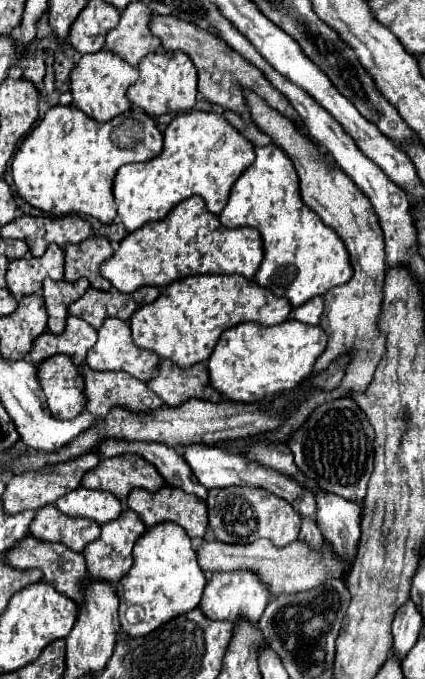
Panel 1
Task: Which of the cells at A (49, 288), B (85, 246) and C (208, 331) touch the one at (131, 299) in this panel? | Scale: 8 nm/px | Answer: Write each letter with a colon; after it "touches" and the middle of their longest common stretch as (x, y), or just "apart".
A: touches (76, 300)
B: touches (100, 289)
C: touches (144, 305)

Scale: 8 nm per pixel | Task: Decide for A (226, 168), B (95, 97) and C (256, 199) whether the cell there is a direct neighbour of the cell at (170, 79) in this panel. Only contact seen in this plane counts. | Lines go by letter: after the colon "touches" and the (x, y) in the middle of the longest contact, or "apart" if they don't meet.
A: touches (184, 111)
B: touches (130, 86)
C: apart

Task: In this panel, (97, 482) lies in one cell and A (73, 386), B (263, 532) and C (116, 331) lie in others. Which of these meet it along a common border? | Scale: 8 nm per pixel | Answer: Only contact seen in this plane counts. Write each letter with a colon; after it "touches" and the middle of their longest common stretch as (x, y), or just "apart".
A: apart
B: apart
C: apart

